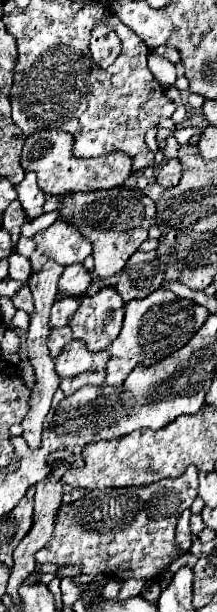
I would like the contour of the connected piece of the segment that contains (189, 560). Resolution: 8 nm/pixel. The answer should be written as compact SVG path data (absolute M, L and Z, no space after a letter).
M189 552L185 553L184 555L179 556L169 567L161 573L161 576L164 576L166 573L175 573L180 567L182 566L189 566L193 569L194 565L200 558L199 555L193 555Z

